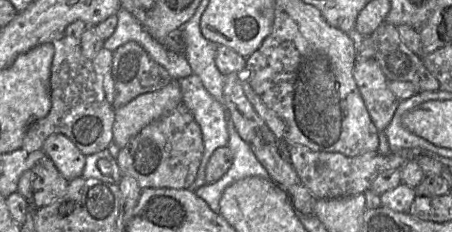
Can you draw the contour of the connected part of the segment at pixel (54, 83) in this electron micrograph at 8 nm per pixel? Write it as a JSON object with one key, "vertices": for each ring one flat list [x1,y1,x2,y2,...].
{"vertices":[[64,36,52,42,54,55,50,74,51,109,49,113,35,121,27,129,21,148,28,152,40,150,45,140,52,134,63,134,69,138,85,156,108,149,113,142,113,123,115,111,106,97,100,80,98,79,91,60,87,59,81,51,80,41]]}

